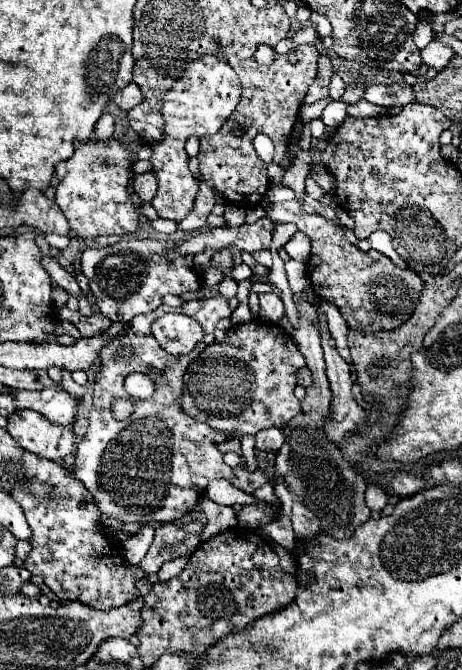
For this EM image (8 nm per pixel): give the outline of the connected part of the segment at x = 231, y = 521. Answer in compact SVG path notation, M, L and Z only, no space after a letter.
M202 498L200 508L208 518L208 524L206 524L204 532L202 532L202 542L210 540L212 536L216 536L236 524L236 516L231 506L223 506L208 500L208 498Z

